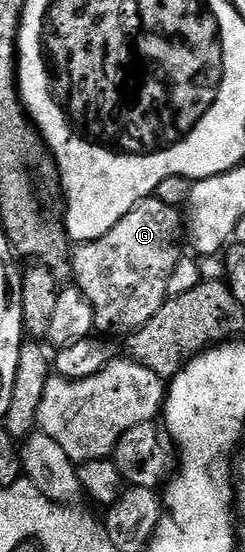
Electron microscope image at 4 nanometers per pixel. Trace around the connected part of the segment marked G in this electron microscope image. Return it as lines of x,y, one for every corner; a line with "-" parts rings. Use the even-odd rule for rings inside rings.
151,197
137,203
104,237
73,248
72,283
92,305
99,332
143,330
166,303
168,277
183,258
183,212

